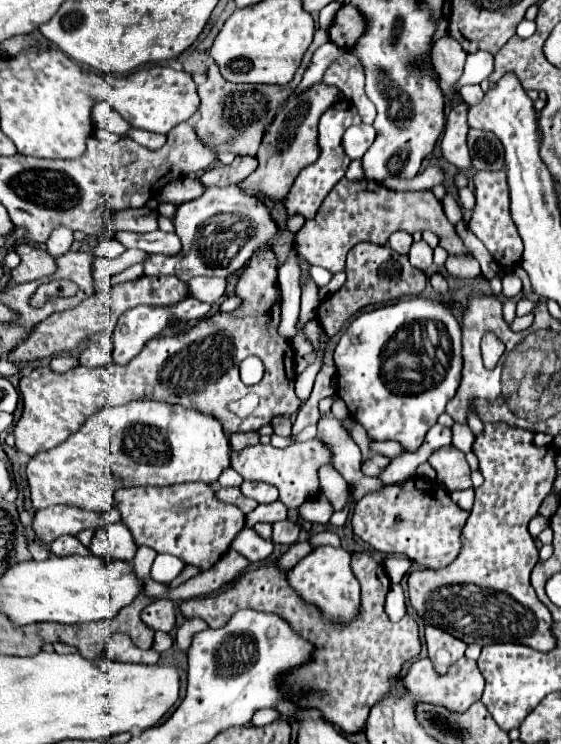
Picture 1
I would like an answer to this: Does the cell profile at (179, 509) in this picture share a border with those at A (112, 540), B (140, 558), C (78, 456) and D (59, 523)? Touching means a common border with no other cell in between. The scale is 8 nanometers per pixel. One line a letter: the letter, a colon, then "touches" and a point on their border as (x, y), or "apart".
A: touches (130, 533)
B: touches (149, 547)
C: touches (159, 486)
D: touches (120, 513)

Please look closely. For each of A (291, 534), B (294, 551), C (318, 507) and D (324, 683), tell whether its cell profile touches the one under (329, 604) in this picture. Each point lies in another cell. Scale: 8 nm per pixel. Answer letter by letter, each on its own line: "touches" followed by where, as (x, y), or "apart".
A: apart
B: touches (300, 560)
C: apart
D: touches (320, 608)

